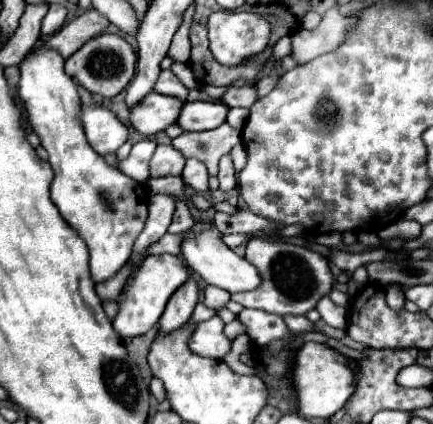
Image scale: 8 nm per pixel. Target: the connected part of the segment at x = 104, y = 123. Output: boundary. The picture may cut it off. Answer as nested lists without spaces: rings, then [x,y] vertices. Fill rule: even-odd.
[[[81,102],[79,122],[87,136],[87,142],[101,156],[109,152],[117,152],[117,148],[125,144],[129,136],[127,124],[123,124],[117,118],[117,114],[113,114],[103,106],[87,106]]]

